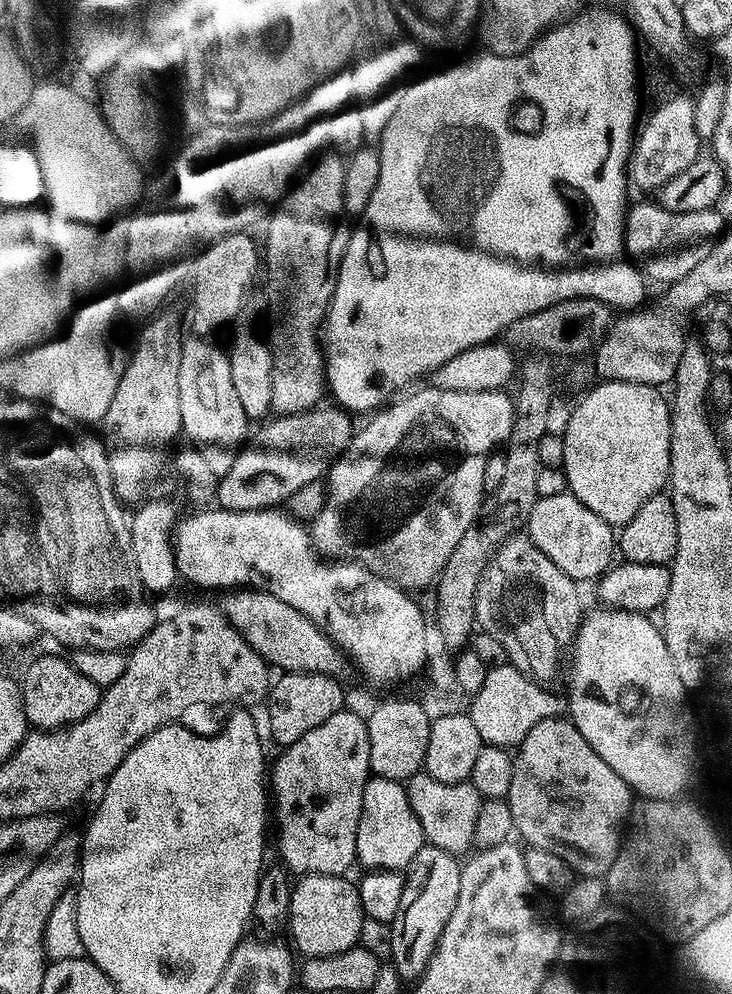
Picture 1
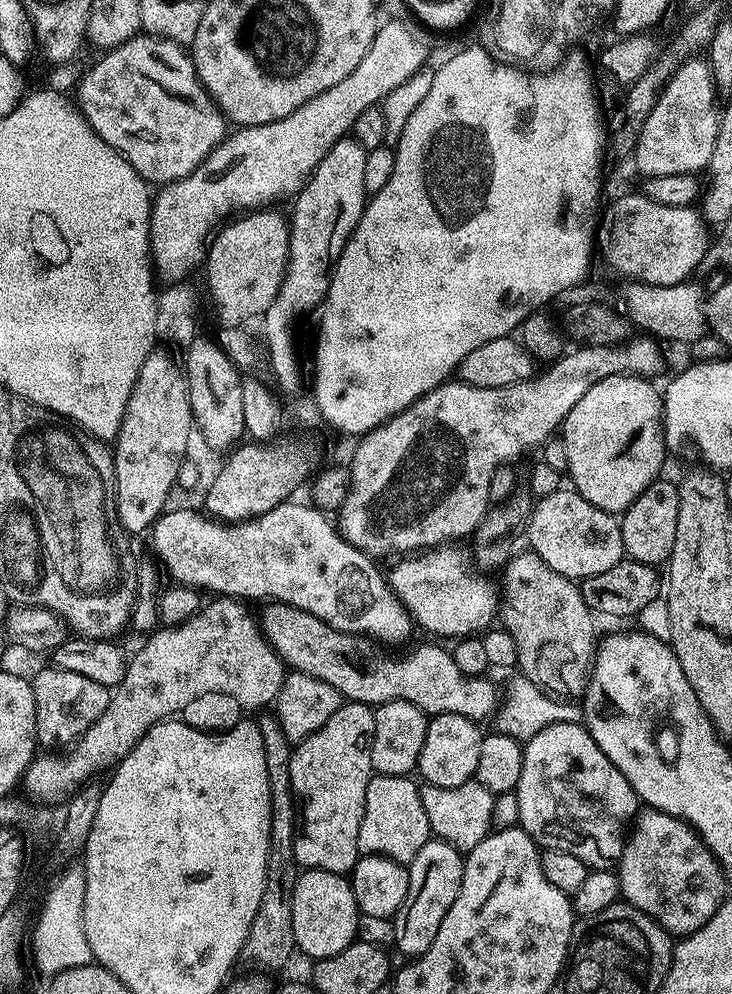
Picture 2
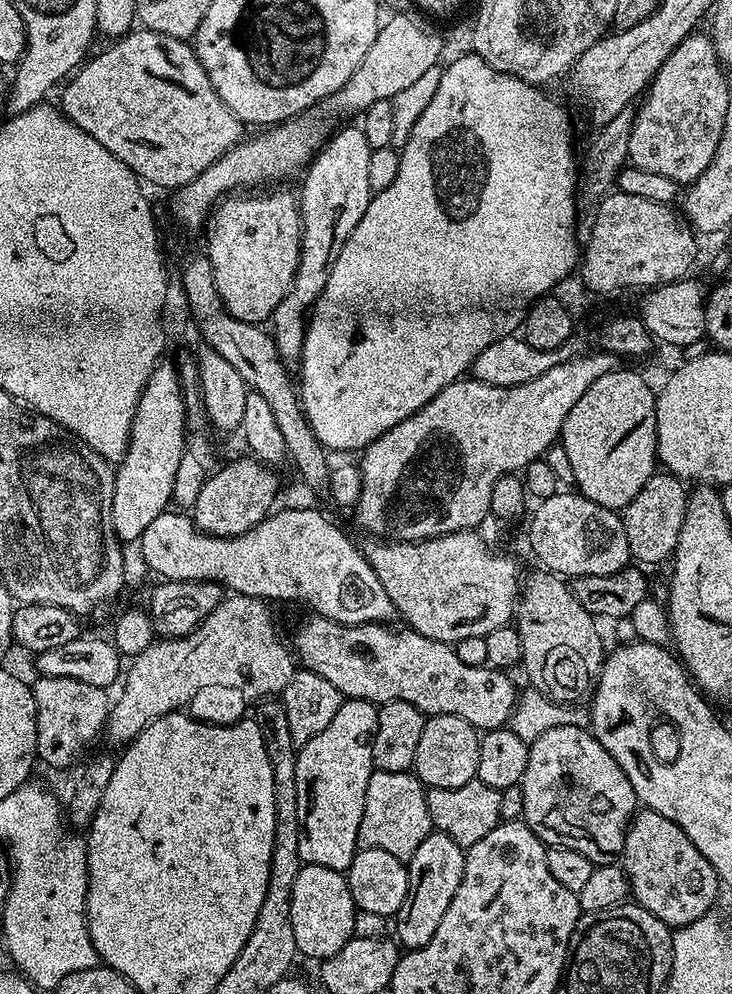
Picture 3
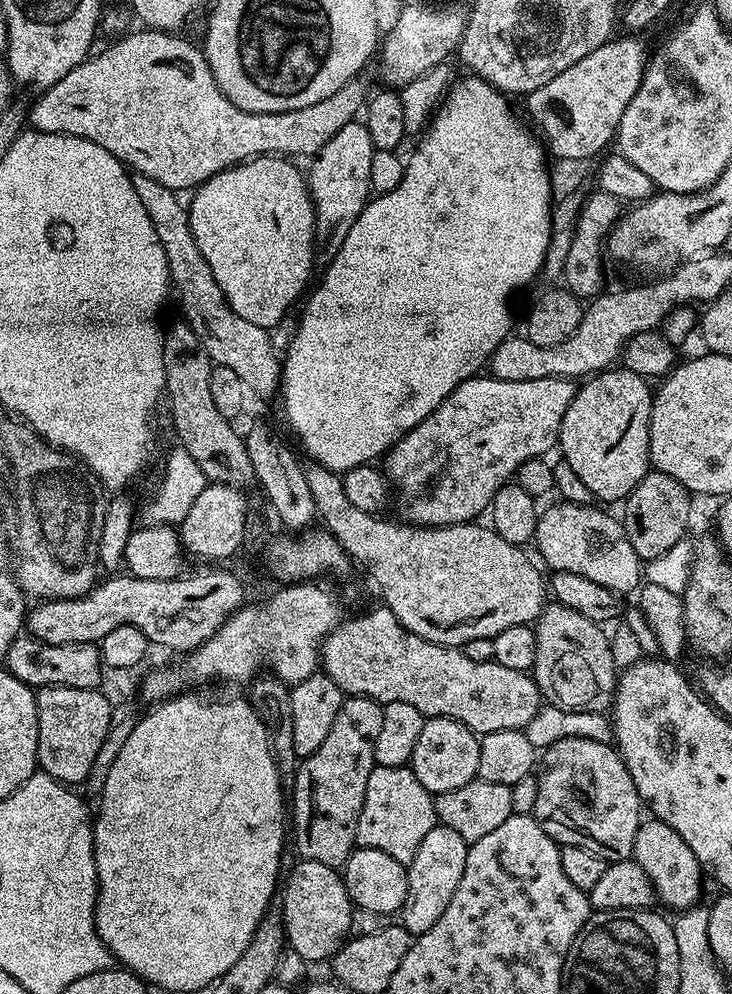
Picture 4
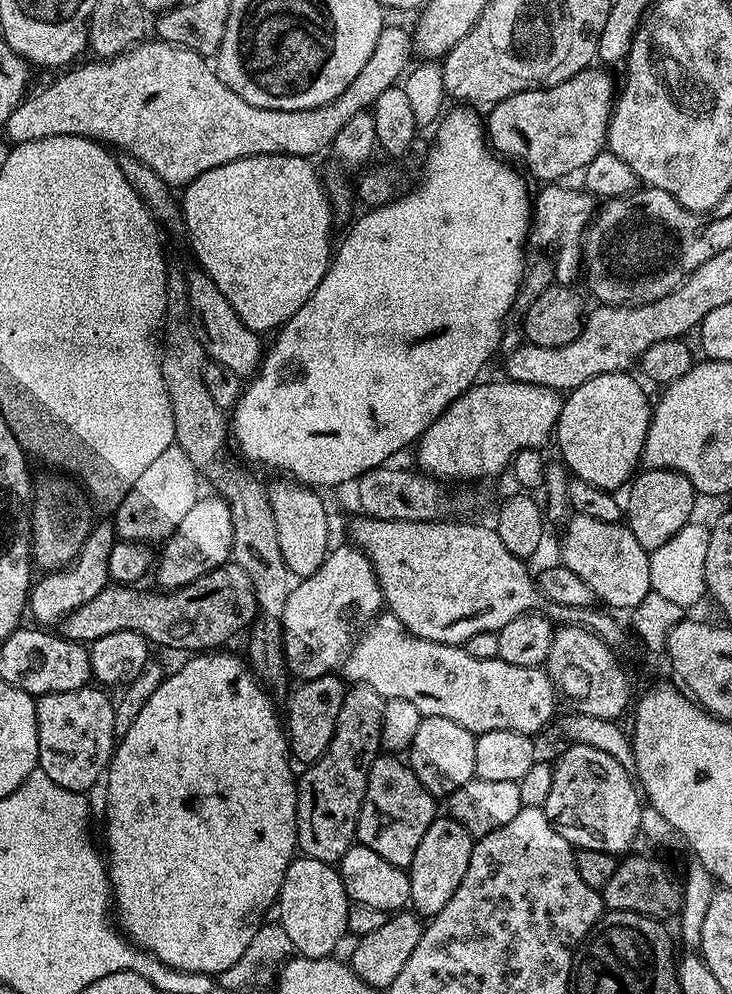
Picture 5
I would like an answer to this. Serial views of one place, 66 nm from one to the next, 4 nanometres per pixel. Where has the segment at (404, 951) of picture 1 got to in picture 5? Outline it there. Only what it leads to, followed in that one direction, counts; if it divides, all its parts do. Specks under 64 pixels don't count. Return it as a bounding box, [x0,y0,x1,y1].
[406,815,474,917]

